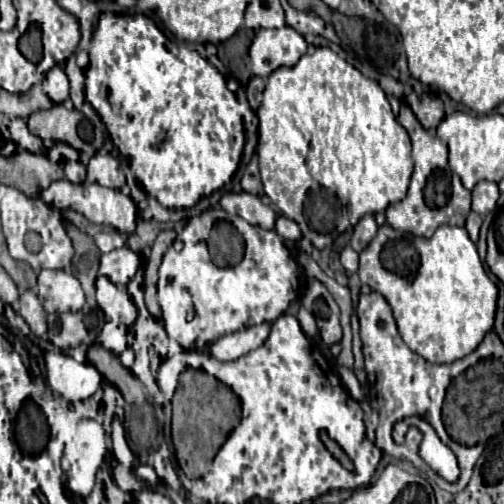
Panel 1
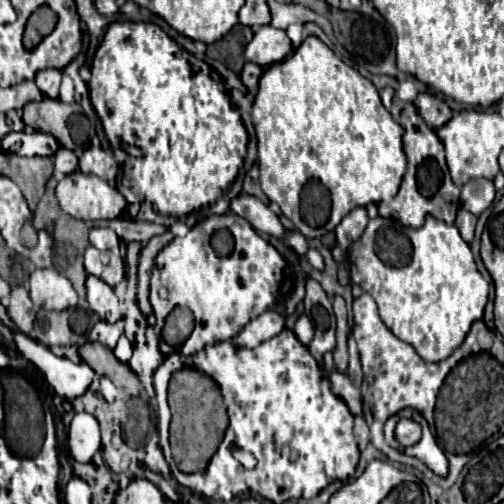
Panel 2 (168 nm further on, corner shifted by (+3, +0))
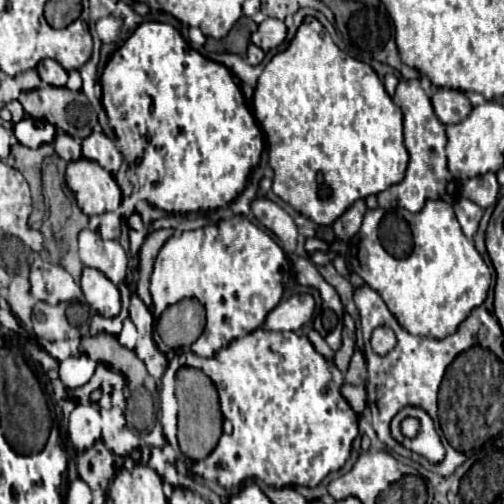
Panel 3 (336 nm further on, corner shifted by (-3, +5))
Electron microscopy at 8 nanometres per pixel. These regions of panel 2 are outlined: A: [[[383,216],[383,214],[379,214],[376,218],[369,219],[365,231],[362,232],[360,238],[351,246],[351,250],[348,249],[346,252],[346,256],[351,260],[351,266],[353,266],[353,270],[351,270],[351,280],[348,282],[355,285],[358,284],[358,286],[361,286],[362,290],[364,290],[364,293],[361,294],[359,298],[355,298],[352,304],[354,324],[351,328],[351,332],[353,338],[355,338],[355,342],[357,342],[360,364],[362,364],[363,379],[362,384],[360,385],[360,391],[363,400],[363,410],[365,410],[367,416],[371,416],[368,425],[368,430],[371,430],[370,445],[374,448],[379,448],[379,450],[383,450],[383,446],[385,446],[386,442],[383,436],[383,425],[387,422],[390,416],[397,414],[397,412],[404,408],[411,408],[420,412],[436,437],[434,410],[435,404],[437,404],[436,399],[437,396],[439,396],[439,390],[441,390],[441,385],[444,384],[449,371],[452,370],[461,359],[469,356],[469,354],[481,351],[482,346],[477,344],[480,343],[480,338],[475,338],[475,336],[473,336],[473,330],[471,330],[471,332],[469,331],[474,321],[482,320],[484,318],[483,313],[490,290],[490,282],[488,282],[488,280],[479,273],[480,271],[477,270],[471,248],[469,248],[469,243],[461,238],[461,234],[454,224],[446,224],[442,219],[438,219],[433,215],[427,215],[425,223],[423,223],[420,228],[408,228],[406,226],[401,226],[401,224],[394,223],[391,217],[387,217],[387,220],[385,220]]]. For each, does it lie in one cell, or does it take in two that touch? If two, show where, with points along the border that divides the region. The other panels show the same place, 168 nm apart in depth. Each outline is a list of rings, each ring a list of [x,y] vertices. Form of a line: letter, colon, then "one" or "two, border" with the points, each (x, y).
A: two, border (364, 293), (374, 299), (380, 319), (427, 361), (437, 361), (449, 355), (468, 331)

